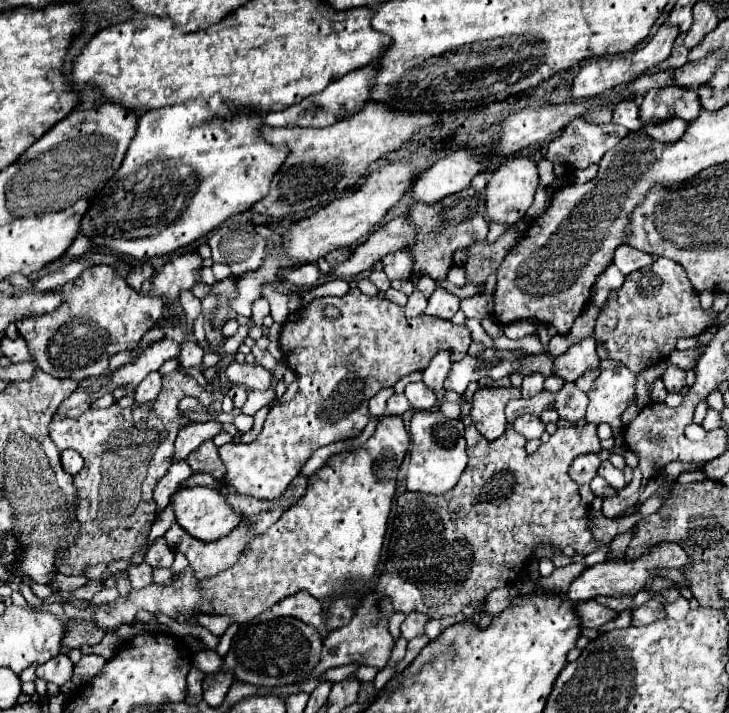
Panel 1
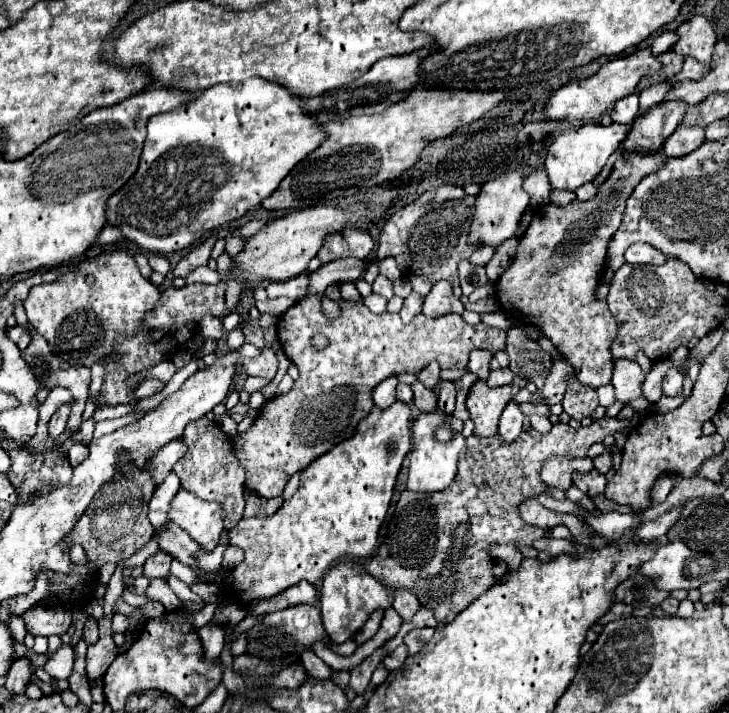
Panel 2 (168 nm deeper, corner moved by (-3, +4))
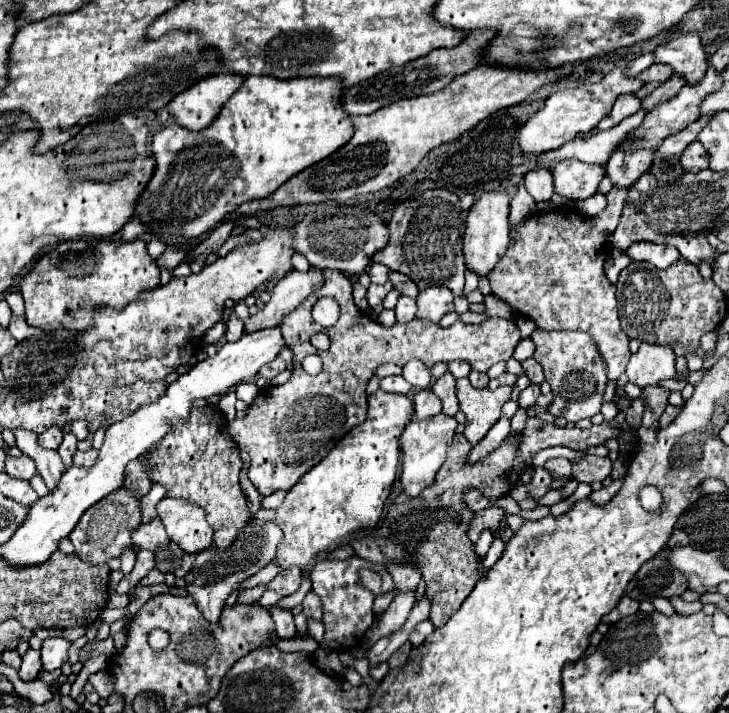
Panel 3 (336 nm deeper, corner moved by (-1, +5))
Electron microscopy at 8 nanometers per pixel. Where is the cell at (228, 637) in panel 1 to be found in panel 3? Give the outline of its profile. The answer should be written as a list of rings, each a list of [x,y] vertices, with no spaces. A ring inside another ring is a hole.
[[[292,567],[290,571],[286,571],[286,575],[278,573],[276,579],[272,579],[268,583],[268,589],[278,591],[280,595],[292,595],[302,583],[302,571],[298,571],[298,567]]]

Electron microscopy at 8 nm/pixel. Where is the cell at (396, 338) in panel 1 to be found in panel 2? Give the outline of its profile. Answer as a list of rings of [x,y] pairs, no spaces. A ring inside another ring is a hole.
[[[338,286],[326,288],[324,296],[340,304],[342,314],[338,320],[328,320],[322,314],[318,296],[298,300],[280,316],[278,340],[286,358],[298,366],[300,376],[288,394],[268,400],[254,424],[234,436],[234,454],[246,470],[246,486],[264,498],[280,496],[292,474],[350,438],[358,422],[372,412],[372,390],[382,380],[404,372],[418,374],[432,360],[438,360],[442,368],[462,368],[474,348],[504,350],[504,330],[486,324],[470,326],[458,314],[440,318],[418,314],[410,324],[402,324],[400,314],[372,314],[364,300],[342,300]],[[314,334],[324,334],[328,346],[318,350],[312,344]]]

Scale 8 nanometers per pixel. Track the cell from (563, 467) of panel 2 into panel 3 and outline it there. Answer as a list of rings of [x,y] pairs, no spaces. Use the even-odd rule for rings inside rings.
[[[538,467],[538,469],[536,469],[536,473],[534,473],[534,477],[532,477],[532,481],[526,485],[526,487],[528,487],[530,497],[540,499],[542,495],[546,495],[546,493],[548,493],[550,483],[552,483],[552,475],[550,475],[544,467]]]

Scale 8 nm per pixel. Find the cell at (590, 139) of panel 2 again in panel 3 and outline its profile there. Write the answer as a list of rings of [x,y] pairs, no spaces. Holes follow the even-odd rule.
[[[560,161],[550,167],[554,175],[554,191],[566,199],[582,201],[596,193],[598,183],[604,179],[600,165],[588,165],[582,161]]]

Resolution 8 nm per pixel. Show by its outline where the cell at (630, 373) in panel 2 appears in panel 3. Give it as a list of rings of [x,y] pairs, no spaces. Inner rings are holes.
[[[642,343],[638,353],[630,357],[626,375],[638,387],[656,385],[658,381],[672,379],[676,375],[676,355],[666,345]]]

